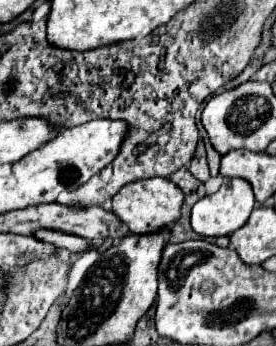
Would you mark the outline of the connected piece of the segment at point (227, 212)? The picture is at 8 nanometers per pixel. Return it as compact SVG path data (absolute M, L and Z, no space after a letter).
M223 180L221 188L215 194L209 194L201 198L193 210L191 210L191 226L193 230L203 238L219 238L219 236L231 236L235 230L239 230L247 220L251 210L255 208L255 196L251 196L251 184L245 180Z

